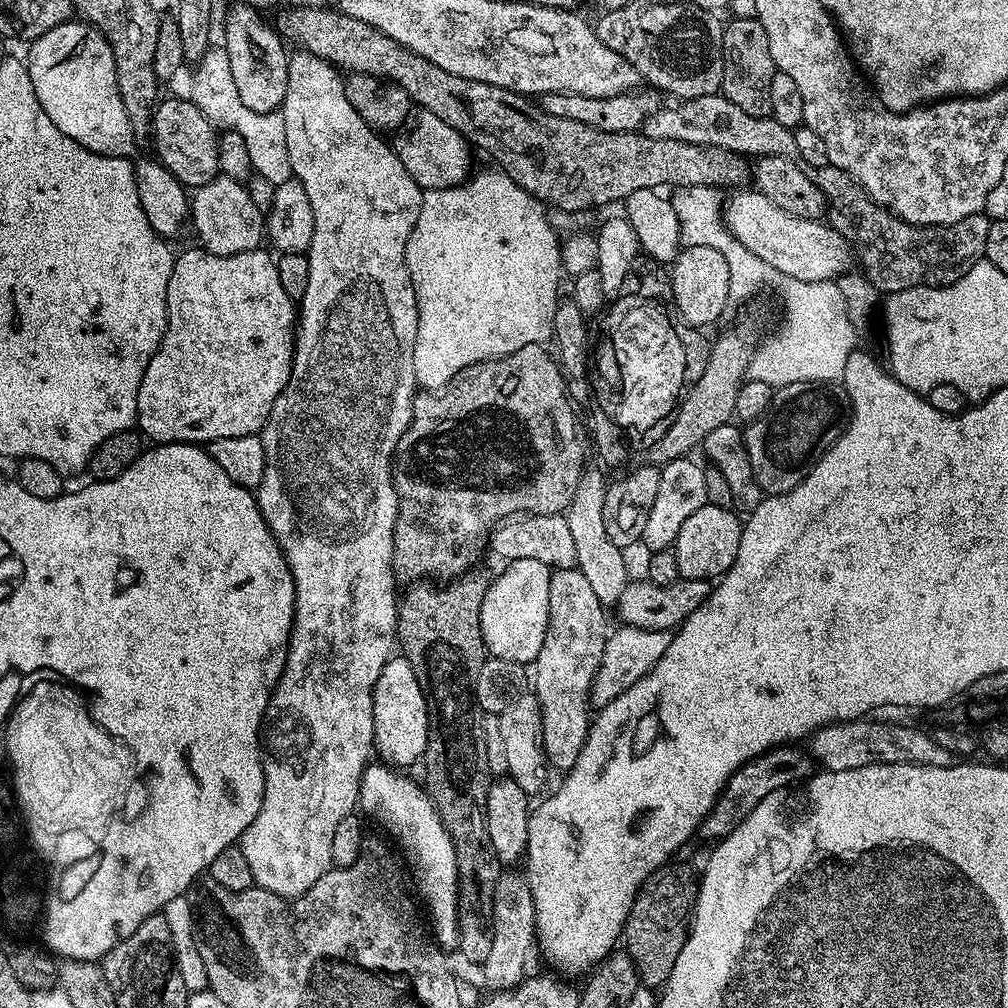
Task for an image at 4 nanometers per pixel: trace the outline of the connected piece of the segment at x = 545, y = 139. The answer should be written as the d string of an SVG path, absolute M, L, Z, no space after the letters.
M328 6L285 8L279 15L281 16L274 20L274 27L289 45L296 44L292 46L327 60L329 64L335 64L337 69L348 68L349 73L365 72L380 77L389 85L406 90L413 105L430 114L438 114L438 118L442 118L446 126L454 126L454 130L461 132L468 139L469 145L489 152L496 163L493 165L514 182L518 182L522 190L529 192L545 206L553 204L560 212L584 212L587 208L604 208L607 204L616 203L619 205L636 190L660 190L664 188L663 184L672 184L671 186L676 188L706 186L717 190L736 190L747 185L744 184L747 180L749 183L750 160L739 152L694 146L690 142L646 138L640 130L603 132L594 130L594 126L582 126L582 122L570 122L570 118L554 118L554 114L546 114L539 103L533 102L521 93L490 86L486 82L474 82L470 78L446 74L446 70L406 50L406 46L394 42L394 38L386 38L386 34L382 34L374 26L358 22L358 18L350 18Z

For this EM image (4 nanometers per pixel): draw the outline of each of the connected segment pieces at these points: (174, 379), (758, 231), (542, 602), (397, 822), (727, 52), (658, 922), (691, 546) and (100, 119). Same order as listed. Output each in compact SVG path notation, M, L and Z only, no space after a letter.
M193 246L176 256L176 261L170 274L170 286L166 286L166 306L168 307L168 325L164 331L158 350L150 358L150 366L146 366L146 374L142 374L142 386L138 386L138 406L136 407L135 427L145 437L148 436L156 444L195 444L207 446L218 438L242 438L255 436L264 430L270 410L282 394L286 382L292 373L292 349L296 338L296 322L298 319L297 305L282 290L282 281L278 279L276 260L263 247L246 250L242 254L219 256L210 254L206 249Z
M736 190L731 193L732 201L727 201L722 212L722 219L728 225L728 231L750 254L758 254L762 262L774 266L782 275L802 282L836 282L854 264L854 253L831 224L820 220L798 218L786 214L766 194L755 190Z
M534 558L514 560L505 563L503 567L504 573L489 583L482 598L480 625L484 646L489 657L528 666L538 658L538 650L542 650L542 642L546 638L546 626L550 614L550 578L553 569L542 562L534 562Z
M383 762L369 763L360 779L358 808L365 817L367 817L366 815L373 816L400 843L400 848L404 851L405 856L403 859L406 864L406 859L408 859L408 864L412 867L412 876L416 879L417 889L415 888L415 891L418 896L418 891L420 891L421 897L419 896L419 899L422 901L422 908L426 913L431 935L441 948L451 950L460 943L460 935L458 934L458 860L454 850L454 842L450 842L450 834L446 830L438 810L433 806L432 799L428 797L427 791L417 781L416 784L408 777L408 774L395 767Z
M751 15L748 16L724 24L722 34L724 69L720 92L727 100L734 102L734 106L746 110L746 114L771 116L770 82L774 82L774 74L778 69L774 58L770 58L770 41L766 38L766 30L762 30L762 22Z
M671 863L657 867L641 883L622 929L623 951L634 962L641 985L653 990L663 989L670 978L670 970L674 970L674 962L678 962L678 954L682 954L692 914L696 911L696 895L700 892L697 873L692 873L691 866Z
M706 503L694 510L694 514L686 518L682 530L678 530L678 538L674 545L681 577L686 580L712 582L728 572L732 563L736 561L741 527L741 517L732 508Z
M69 22L54 26L54 30L31 41L29 48L26 63L30 82L34 82L34 94L38 94L50 122L66 138L99 156L131 157L138 141L118 90L112 47L104 35L91 24Z

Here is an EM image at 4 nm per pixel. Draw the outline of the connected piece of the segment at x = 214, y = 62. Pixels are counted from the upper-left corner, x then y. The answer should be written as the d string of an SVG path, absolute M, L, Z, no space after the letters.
M209 47L195 68L190 93L192 103L198 105L202 114L206 114L217 126L223 125L224 116L232 116L231 131L246 138L246 151L250 153L253 173L261 175L275 186L292 178L292 167L286 150L286 122L280 111L255 112L250 110L250 106L242 106L242 98L238 98L238 90L234 87L234 74L230 74L230 58L223 47Z

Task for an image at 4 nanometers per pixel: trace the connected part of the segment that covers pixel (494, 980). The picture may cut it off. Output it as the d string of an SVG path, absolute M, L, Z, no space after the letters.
M508 870L496 879L494 902L492 903L492 945L490 954L484 960L482 971L489 989L503 990L516 988L526 978L524 967L528 964L528 955L536 942L536 903L530 894L527 875Z

